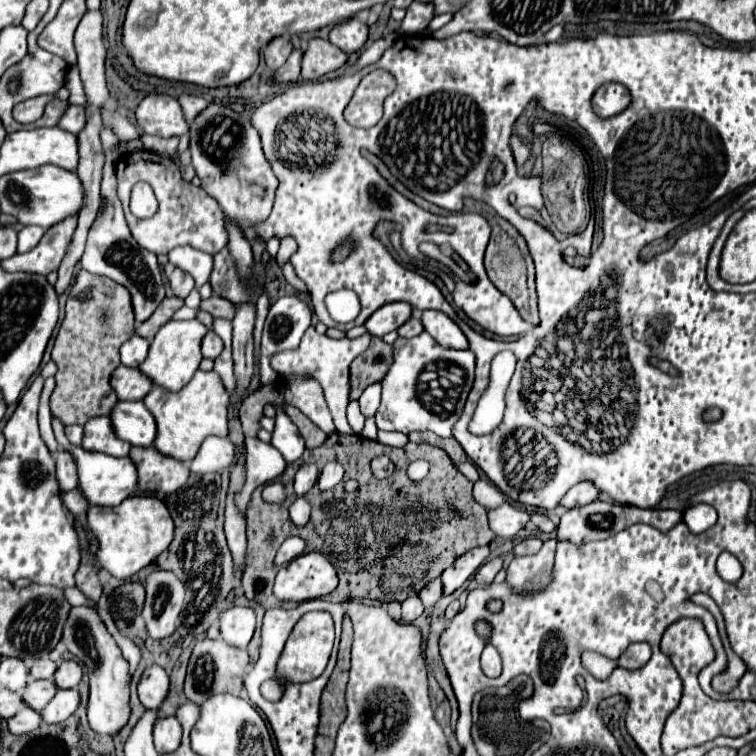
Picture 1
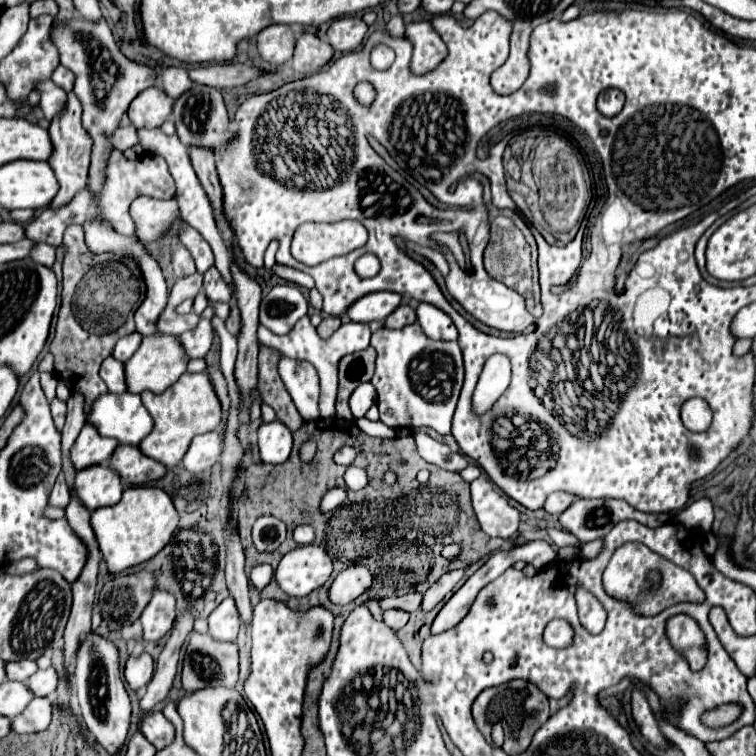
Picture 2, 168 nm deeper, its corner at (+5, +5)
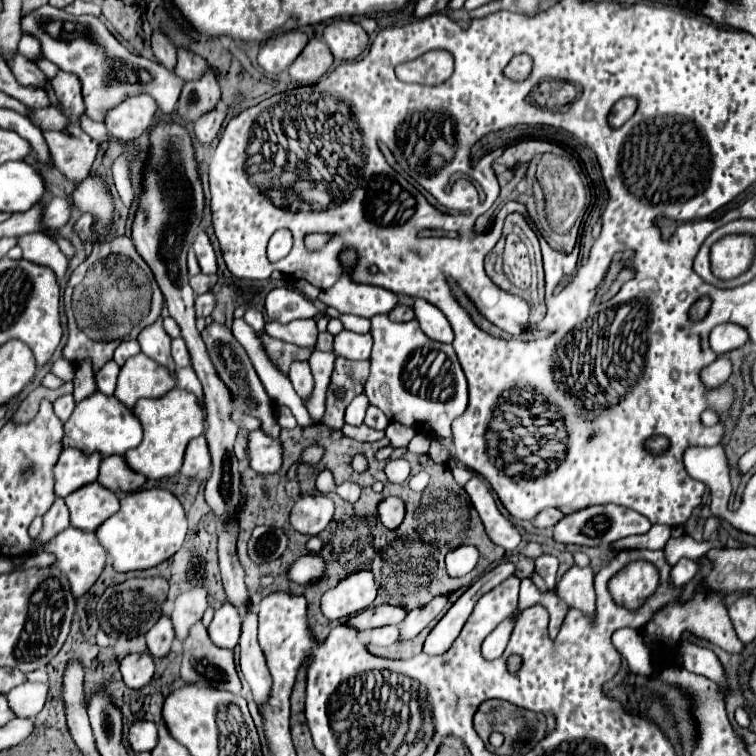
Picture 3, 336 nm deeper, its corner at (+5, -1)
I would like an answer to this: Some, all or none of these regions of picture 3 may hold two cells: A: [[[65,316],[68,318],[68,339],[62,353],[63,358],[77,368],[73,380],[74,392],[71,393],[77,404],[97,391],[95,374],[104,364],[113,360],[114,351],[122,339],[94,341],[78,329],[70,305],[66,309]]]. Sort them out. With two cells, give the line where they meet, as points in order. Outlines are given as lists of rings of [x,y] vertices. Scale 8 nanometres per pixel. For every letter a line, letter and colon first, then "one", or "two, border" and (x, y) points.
A: two, border (76, 367), (83, 361), (88, 361), (94, 374)

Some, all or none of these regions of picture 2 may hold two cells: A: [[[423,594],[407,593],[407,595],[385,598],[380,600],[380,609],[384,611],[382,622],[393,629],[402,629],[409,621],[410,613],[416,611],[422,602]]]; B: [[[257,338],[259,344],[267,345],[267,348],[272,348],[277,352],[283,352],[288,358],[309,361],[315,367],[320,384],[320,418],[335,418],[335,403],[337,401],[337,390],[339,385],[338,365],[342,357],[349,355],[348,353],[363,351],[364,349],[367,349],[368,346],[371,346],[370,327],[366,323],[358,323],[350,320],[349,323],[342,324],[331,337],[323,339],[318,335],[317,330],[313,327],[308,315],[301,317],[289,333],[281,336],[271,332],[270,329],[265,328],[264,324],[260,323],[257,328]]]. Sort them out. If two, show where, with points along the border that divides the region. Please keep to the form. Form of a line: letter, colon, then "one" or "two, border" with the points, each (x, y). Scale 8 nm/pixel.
A: two, border (384, 612), (390, 608), (397, 607), (409, 614)
B: one

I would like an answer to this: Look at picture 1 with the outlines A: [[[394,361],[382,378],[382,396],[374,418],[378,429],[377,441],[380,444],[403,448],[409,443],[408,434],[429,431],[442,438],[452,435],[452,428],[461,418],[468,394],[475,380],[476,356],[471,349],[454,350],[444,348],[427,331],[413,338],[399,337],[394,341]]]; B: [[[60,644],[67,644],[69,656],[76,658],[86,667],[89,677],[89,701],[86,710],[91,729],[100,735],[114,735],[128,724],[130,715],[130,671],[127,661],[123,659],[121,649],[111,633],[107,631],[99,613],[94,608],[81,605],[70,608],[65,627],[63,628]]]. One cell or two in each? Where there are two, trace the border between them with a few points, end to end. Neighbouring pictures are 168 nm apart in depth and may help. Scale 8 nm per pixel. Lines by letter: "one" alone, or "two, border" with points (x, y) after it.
A: two, border (378, 430), (398, 431), (407, 435)
B: one

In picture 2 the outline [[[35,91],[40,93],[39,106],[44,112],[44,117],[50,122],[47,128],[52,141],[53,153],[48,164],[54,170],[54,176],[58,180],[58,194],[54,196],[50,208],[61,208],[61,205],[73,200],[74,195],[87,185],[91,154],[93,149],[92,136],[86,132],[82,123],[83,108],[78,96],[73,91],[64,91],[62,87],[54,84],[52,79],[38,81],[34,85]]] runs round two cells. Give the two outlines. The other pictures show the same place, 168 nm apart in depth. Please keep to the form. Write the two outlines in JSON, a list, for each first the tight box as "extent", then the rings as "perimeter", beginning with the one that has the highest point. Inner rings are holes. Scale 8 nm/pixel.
[{"extent":[33,79,67,122],"perimeter":[[[52,79],[36,82],[33,89],[40,93],[39,106],[49,122],[66,104],[67,91],[54,84]]]},{"extent":[47,92,93,208],"perimeter":[[[67,92],[67,100],[64,107],[51,119],[47,128],[52,141],[53,153],[48,164],[54,170],[54,176],[58,180],[58,194],[54,196],[50,208],[61,208],[61,205],[73,200],[74,195],[87,185],[91,154],[93,149],[92,136],[86,132],[82,123],[83,108],[78,96],[73,92]]]}]

